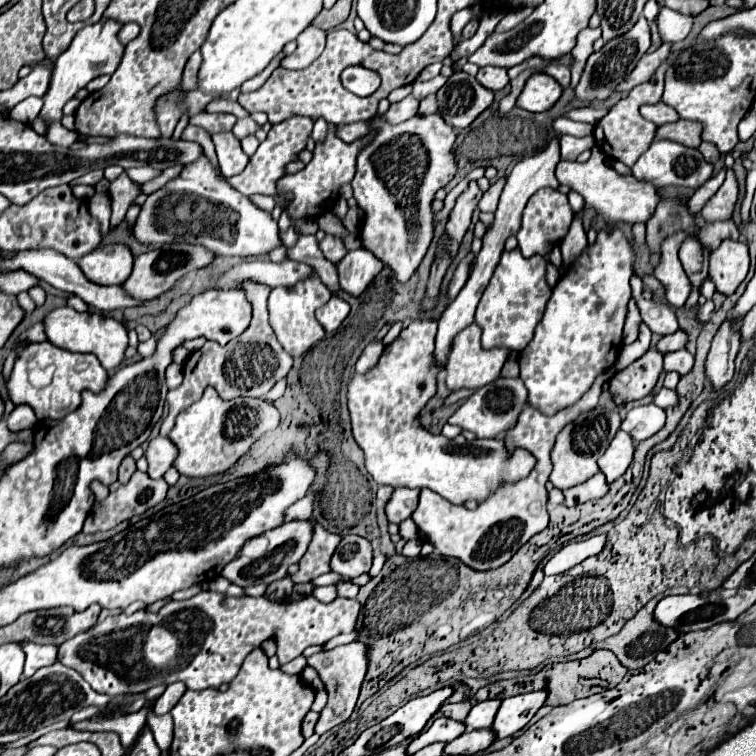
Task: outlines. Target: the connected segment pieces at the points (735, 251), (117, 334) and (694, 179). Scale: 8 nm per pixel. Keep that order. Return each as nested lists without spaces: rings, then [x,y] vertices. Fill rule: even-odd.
[[[724,240],[710,252],[710,280],[714,282],[716,292],[724,296],[734,294],[740,282],[746,278],[748,266],[748,246],[744,242]]]
[[[62,306],[62,308],[54,308],[52,312],[48,312],[42,322],[44,322],[44,332],[46,332],[48,342],[68,352],[94,354],[106,370],[118,368],[124,358],[124,350],[128,348],[128,332],[114,318],[106,318],[100,314],[90,314],[90,312],[78,314],[70,306]]]
[[[654,140],[650,148],[632,166],[632,176],[646,178],[658,186],[686,186],[696,190],[712,176],[712,164],[708,164],[694,148],[686,148],[670,140]]]

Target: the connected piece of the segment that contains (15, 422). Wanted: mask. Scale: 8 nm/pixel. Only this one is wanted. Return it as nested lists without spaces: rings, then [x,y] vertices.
[[[22,404],[22,406],[16,406],[16,408],[14,408],[14,412],[6,418],[6,422],[8,422],[8,430],[10,430],[10,432],[20,432],[20,430],[30,428],[30,426],[36,424],[38,420],[36,420],[32,408]]]

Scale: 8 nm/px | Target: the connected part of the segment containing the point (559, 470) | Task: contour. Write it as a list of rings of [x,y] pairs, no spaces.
[[[598,404],[594,410],[590,412],[582,412],[574,422],[566,424],[566,428],[562,428],[562,432],[558,432],[554,448],[550,450],[550,458],[552,458],[552,472],[550,472],[550,482],[554,484],[554,488],[558,490],[566,490],[572,488],[576,484],[586,482],[590,476],[594,476],[598,472],[596,460],[598,456],[602,456],[602,452],[608,448],[608,444],[612,442],[614,434],[620,428],[620,414],[614,410],[608,410],[606,406]]]

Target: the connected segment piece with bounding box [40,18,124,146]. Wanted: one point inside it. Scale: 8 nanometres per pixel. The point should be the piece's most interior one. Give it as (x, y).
(96, 50)

